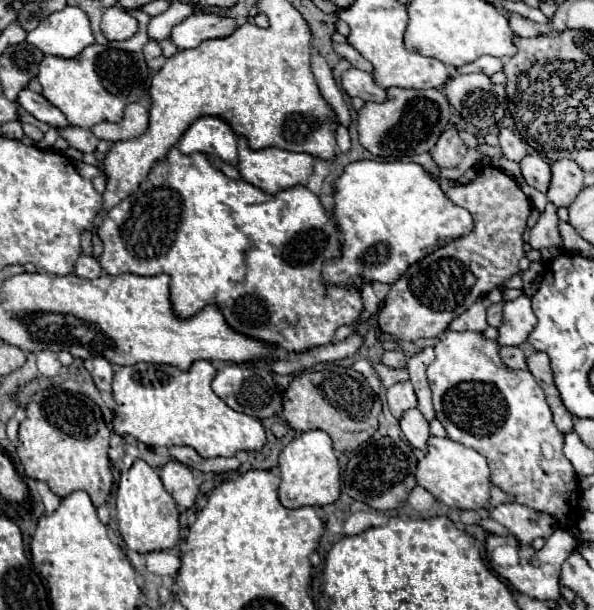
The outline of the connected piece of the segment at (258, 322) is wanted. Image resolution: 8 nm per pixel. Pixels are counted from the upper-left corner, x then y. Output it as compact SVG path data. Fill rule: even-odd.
M171 148L167 152L167 156L157 162L149 176L139 184L137 192L133 192L129 198L125 198L121 204L117 204L115 208L111 208L107 212L107 218L103 220L103 224L99 226L99 236L103 240L103 254L99 258L101 268L107 274L139 274L139 276L155 276L155 274L169 274L171 276L171 304L177 316L181 318L189 318L193 314L197 314L199 310L203 310L207 304L219 304L225 320L241 334L265 340L265 342L275 342L277 346L291 350L291 352L303 352L315 346L323 346L323 344L331 344L335 340L335 330L343 324L351 324L359 318L361 310L363 310L363 302L361 302L361 278L355 278L351 284L347 286L329 286L323 278L321 278L321 270L323 264L327 260L337 260L337 256L341 256L341 238L339 238L339 230L335 228L335 224L331 222L331 218L327 216L321 200L317 194L313 194L307 186L293 186L287 190L281 190L277 194L265 194L261 188L245 182L245 180L231 180L227 178L221 170L213 168L211 162L207 160L205 154L195 152L195 154L181 154L177 148ZM253 250L259 250L257 256L253 256Z

